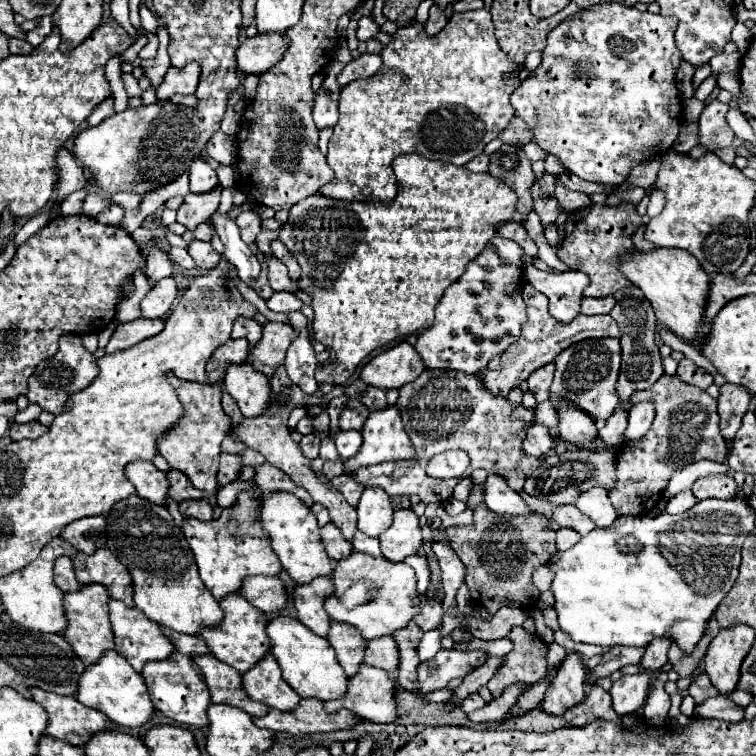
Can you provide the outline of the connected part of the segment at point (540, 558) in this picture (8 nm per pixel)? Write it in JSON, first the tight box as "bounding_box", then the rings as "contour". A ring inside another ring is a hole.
{"bounding_box":[444,505,556,613],"contour":[[[478,505],[474,509],[474,519],[466,527],[444,527],[444,541],[450,543],[450,547],[458,553],[462,563],[466,565],[466,587],[474,599],[476,605],[484,607],[488,613],[496,613],[500,607],[518,607],[522,611],[530,611],[540,601],[540,591],[532,583],[532,573],[550,561],[550,557],[556,553],[556,543],[548,537],[548,521],[542,515],[532,517],[498,517],[492,513],[486,505]]]}

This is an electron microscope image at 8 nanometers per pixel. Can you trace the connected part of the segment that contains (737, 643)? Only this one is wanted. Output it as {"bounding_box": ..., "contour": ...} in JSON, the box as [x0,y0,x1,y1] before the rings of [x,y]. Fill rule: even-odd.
{"bounding_box":[704,625,754,695],"contour":[[[736,625],[732,629],[722,629],[710,643],[704,657],[706,673],[712,685],[728,695],[736,689],[740,679],[740,665],[754,643],[754,629],[748,625]]]}

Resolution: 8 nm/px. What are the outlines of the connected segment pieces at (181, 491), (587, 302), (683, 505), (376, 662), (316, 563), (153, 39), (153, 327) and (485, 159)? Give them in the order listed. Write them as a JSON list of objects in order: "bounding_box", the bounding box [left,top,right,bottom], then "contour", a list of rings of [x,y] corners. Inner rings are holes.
[{"bounding_box":[166,469,208,501],"contour":[[[172,469],[166,473],[168,481],[170,481],[170,497],[174,501],[184,501],[184,499],[208,499],[208,495],[204,491],[198,491],[184,473]]]},{"bounding_box":[582,295,616,315],"contour":[[[612,295],[600,297],[600,299],[586,297],[582,303],[582,315],[606,315],[612,311],[614,305],[616,305],[616,299]]]},{"bounding_box":[666,489,696,513],"contour":[[[686,489],[686,491],[680,491],[678,495],[674,495],[670,501],[668,501],[668,505],[666,505],[666,511],[668,513],[684,513],[684,511],[688,511],[692,505],[696,505],[696,497],[692,495],[692,491],[690,489]]]},{"bounding_box":[364,635,400,671],"contour":[[[390,635],[380,637],[376,641],[368,641],[364,663],[384,669],[384,671],[396,671],[398,663],[400,663],[400,653],[398,653],[396,641]]]},{"bounding_box":[260,491,334,585],"contour":[[[280,491],[266,495],[260,507],[260,521],[264,529],[270,533],[272,549],[276,551],[282,567],[288,571],[294,583],[304,585],[316,577],[332,575],[334,565],[330,563],[330,557],[324,549],[316,517],[298,497],[294,497],[292,493],[280,493]]]},{"bounding_box":[138,32,159,59],"contour":[[[146,32],[145,35],[148,38],[148,43],[141,49],[141,51],[138,54],[138,57],[141,59],[151,59],[154,58],[157,54],[159,40],[157,35]]]},{"bounding_box":[106,317,164,353],"contour":[[[156,317],[156,319],[136,319],[132,323],[120,323],[116,333],[112,335],[106,353],[116,353],[122,349],[128,349],[148,337],[158,335],[164,329],[164,319]]]},{"bounding_box":[466,154,489,173],"contour":[[[481,154],[466,164],[466,168],[474,173],[487,172],[489,166],[489,156]]]}]

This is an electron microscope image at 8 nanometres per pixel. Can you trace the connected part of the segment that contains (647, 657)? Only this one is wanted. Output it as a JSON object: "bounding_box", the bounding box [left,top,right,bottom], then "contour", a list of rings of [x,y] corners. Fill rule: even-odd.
{"bounding_box":[640,637,670,671],"contour":[[[664,637],[652,641],[652,645],[646,647],[646,653],[640,661],[640,665],[646,669],[646,671],[654,671],[654,669],[660,669],[666,665],[666,653],[670,649],[670,641],[664,641]]]}

